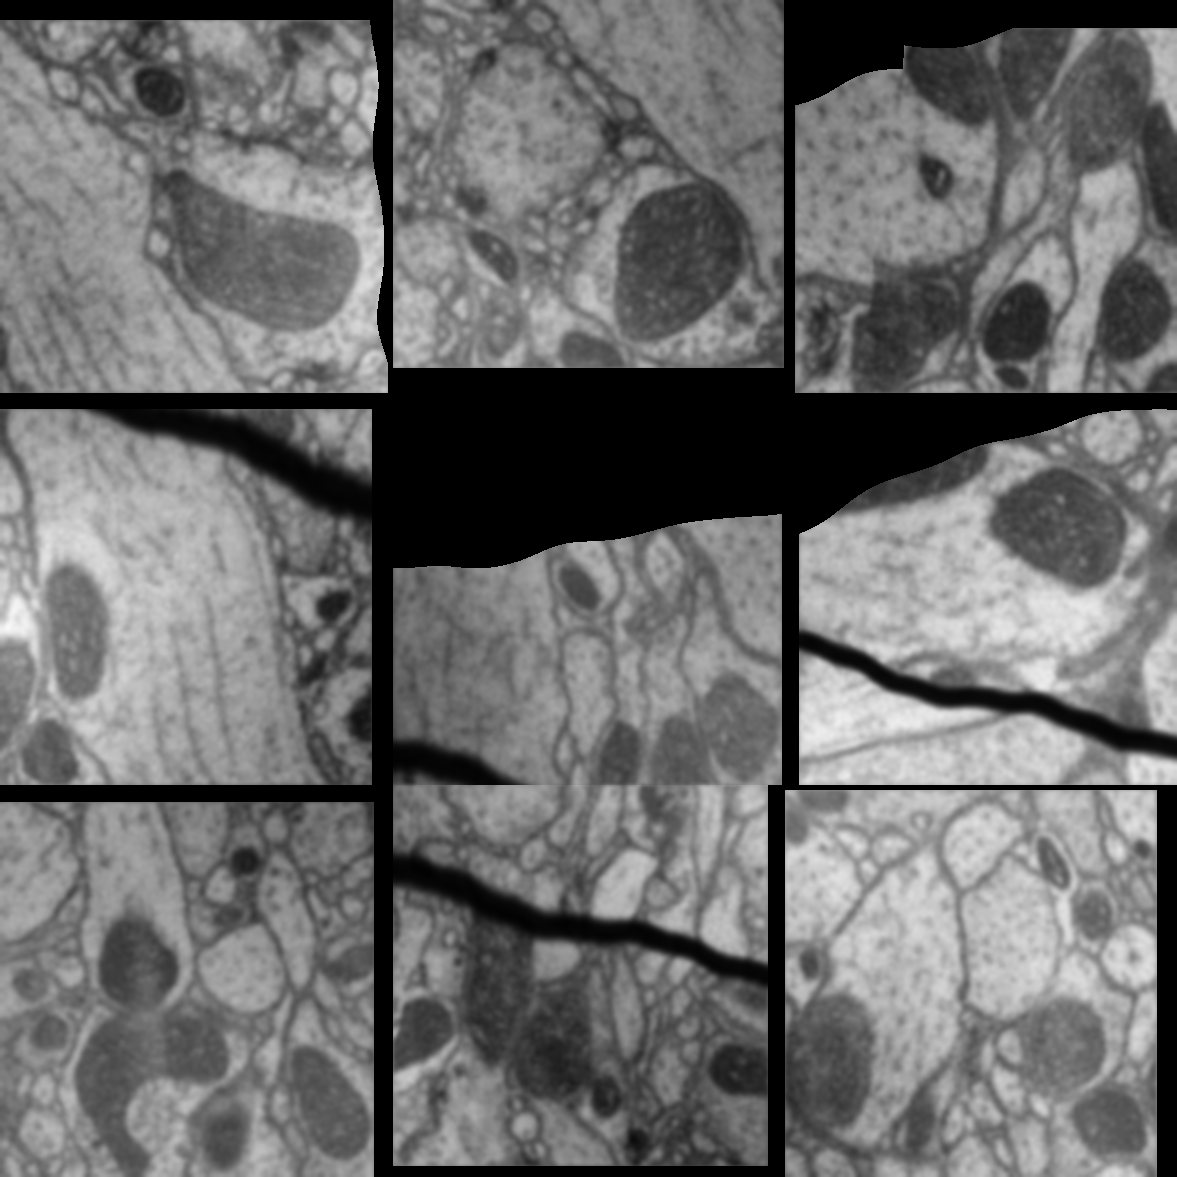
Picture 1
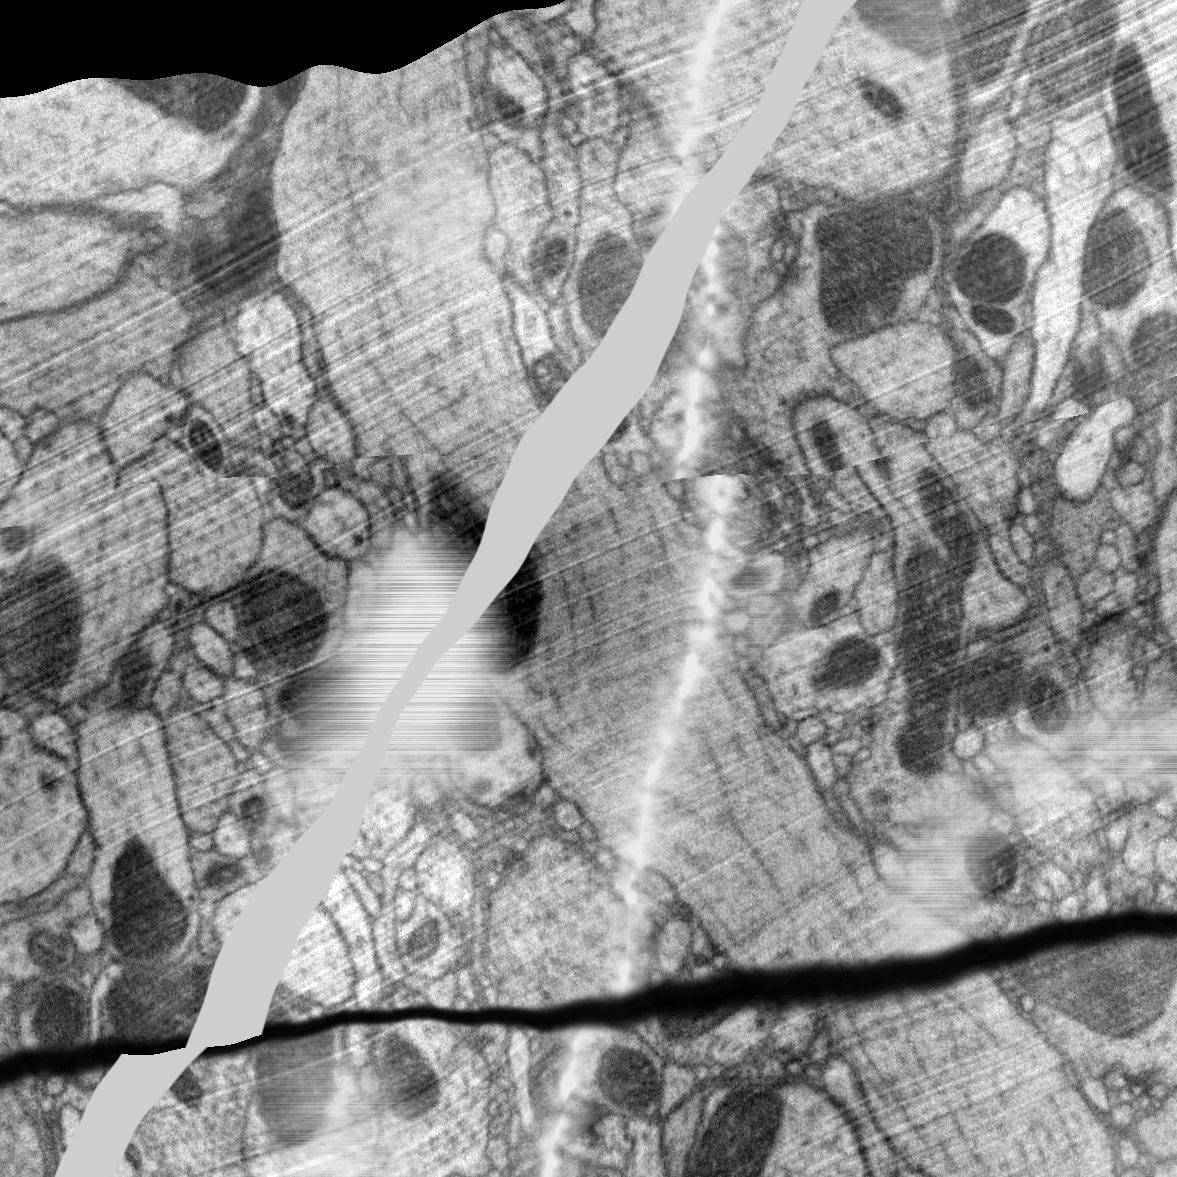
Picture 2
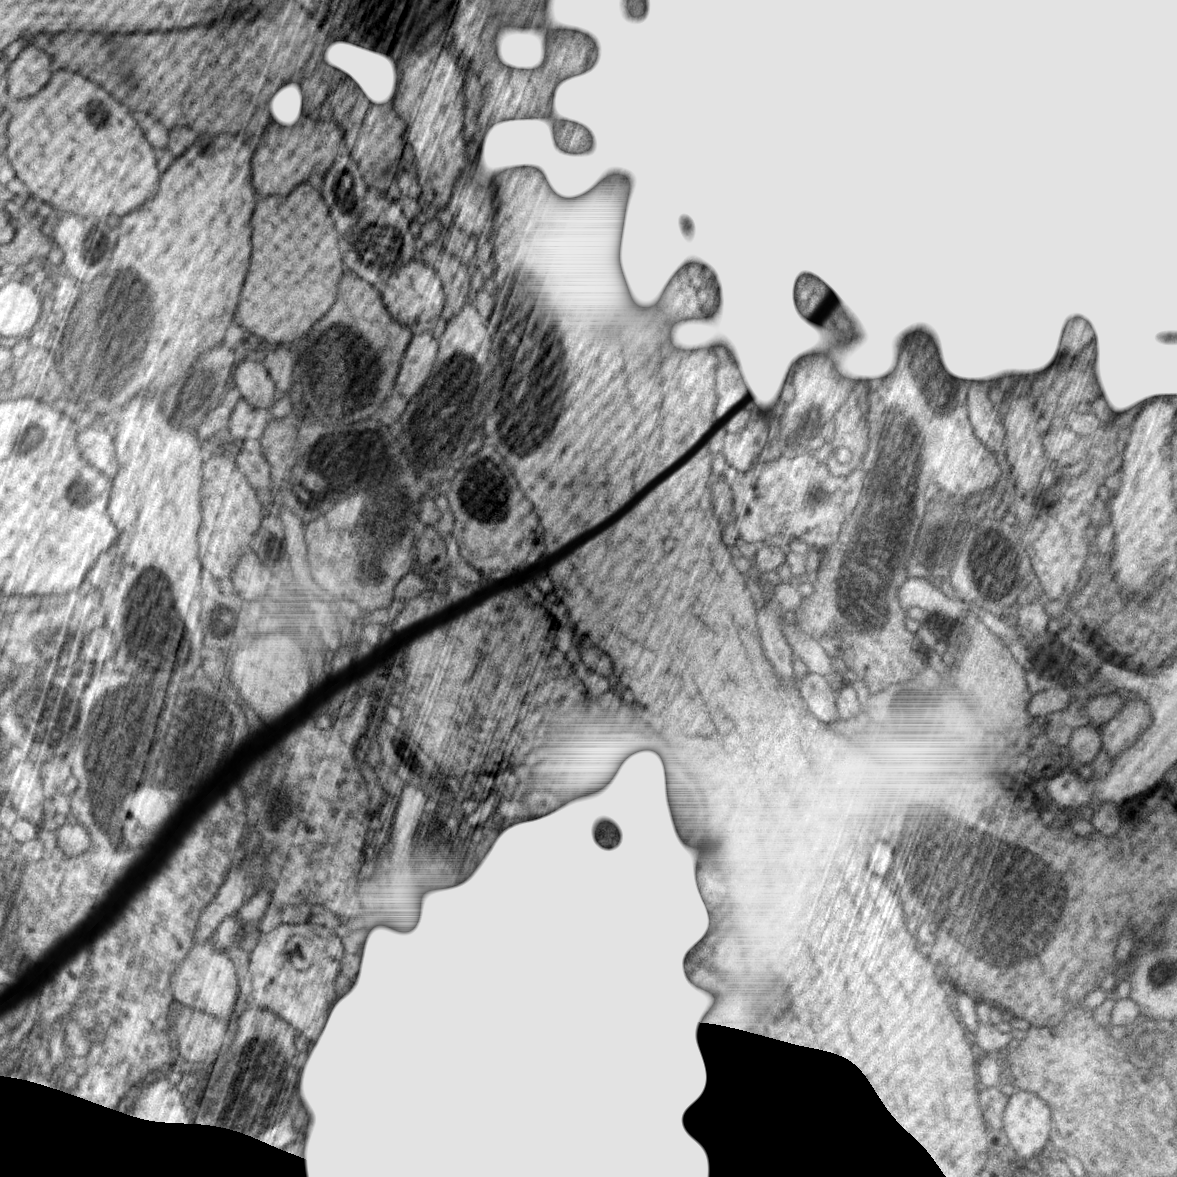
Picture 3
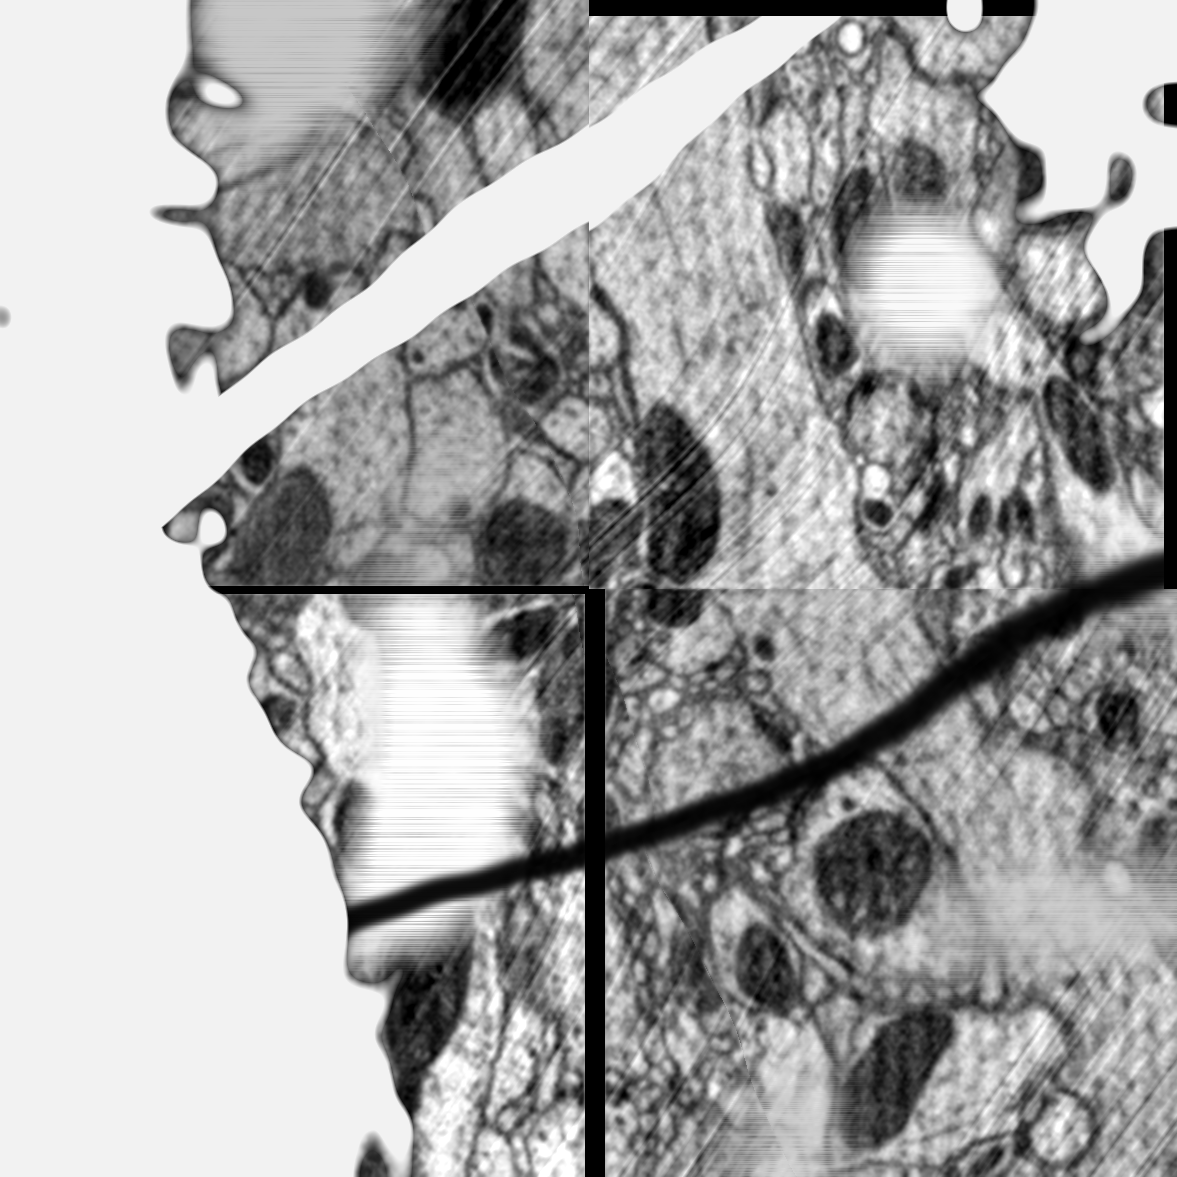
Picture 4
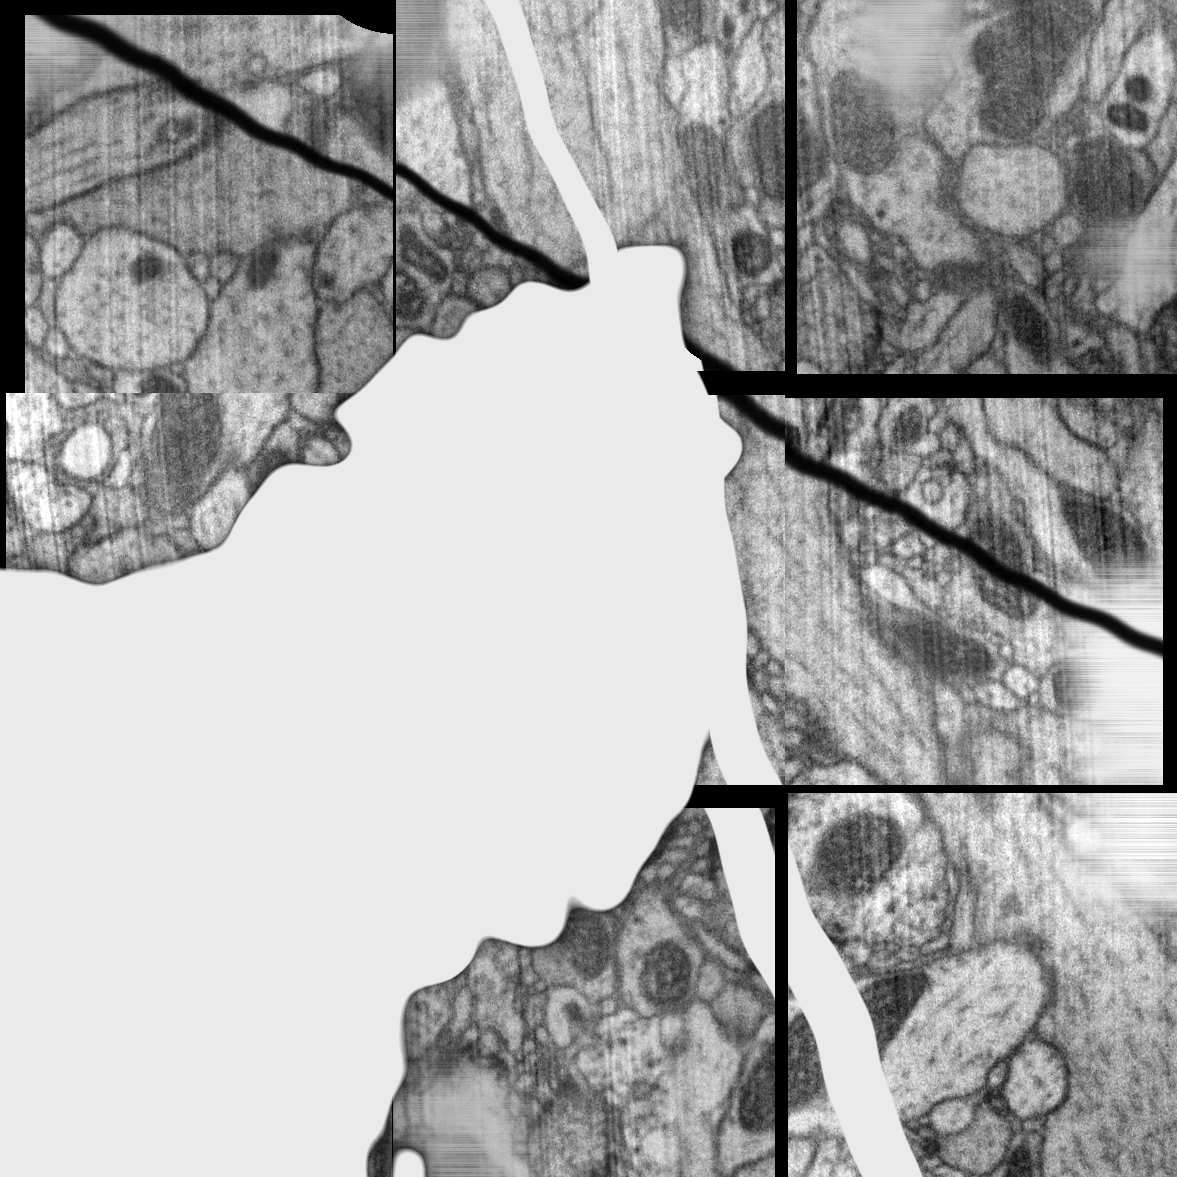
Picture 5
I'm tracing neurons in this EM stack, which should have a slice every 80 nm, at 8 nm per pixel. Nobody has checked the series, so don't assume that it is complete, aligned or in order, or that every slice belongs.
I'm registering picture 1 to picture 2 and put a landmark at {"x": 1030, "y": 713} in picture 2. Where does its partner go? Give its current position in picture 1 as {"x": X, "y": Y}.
{"x": 584, "y": 1093}

